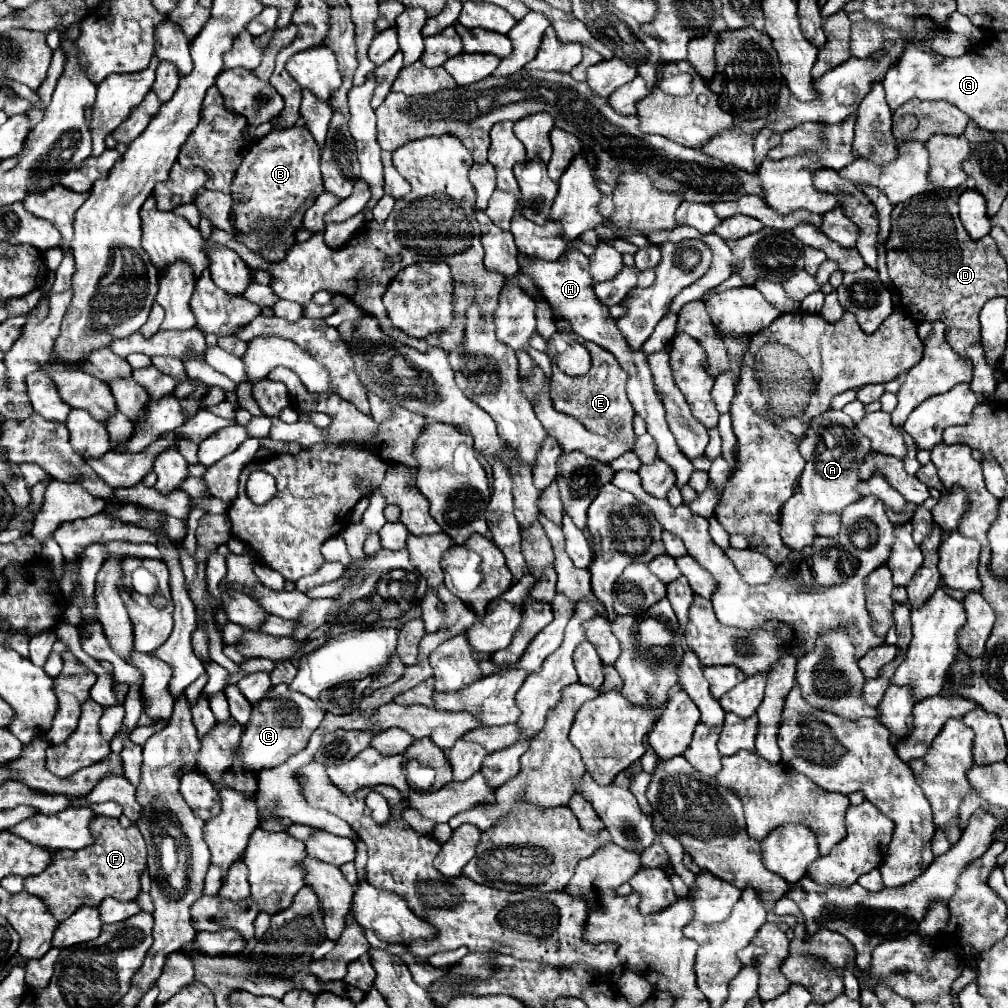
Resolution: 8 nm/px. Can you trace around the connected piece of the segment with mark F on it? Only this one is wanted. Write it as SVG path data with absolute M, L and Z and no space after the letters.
M94 816L90 824L96 842L82 850L58 850L48 870L24 880L24 890L34 892L44 904L52 906L52 916L64 922L82 906L98 906L106 896L134 900L140 894L140 874L146 868L146 844L138 826L122 828L116 818Z

